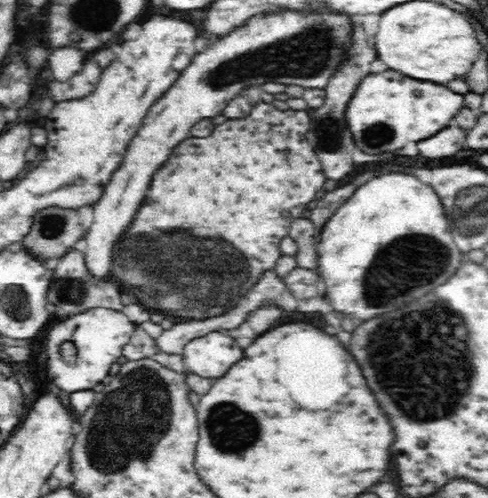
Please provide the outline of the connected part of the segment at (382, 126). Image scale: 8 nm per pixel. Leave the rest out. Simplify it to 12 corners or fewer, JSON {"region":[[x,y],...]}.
{"region":[[393,71],[345,109],[356,147],[398,153],[464,107],[463,94]]}

